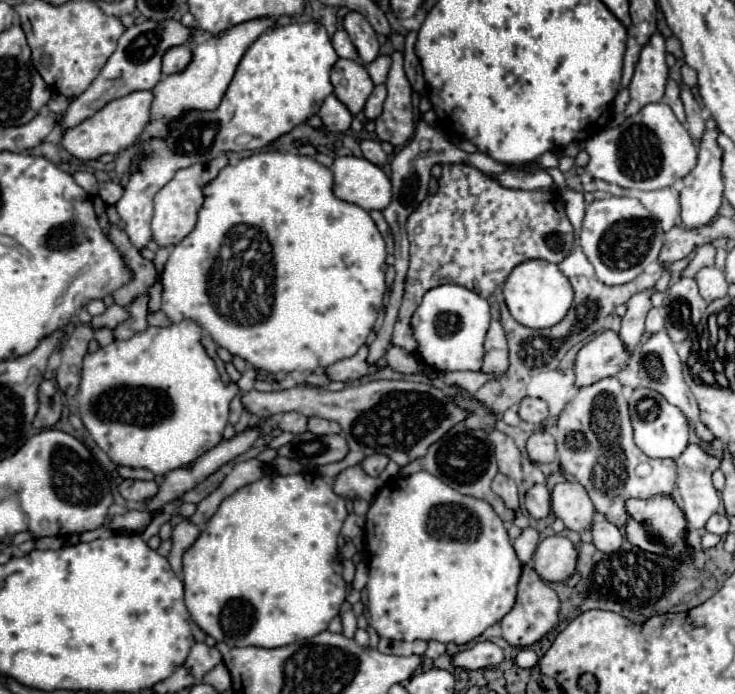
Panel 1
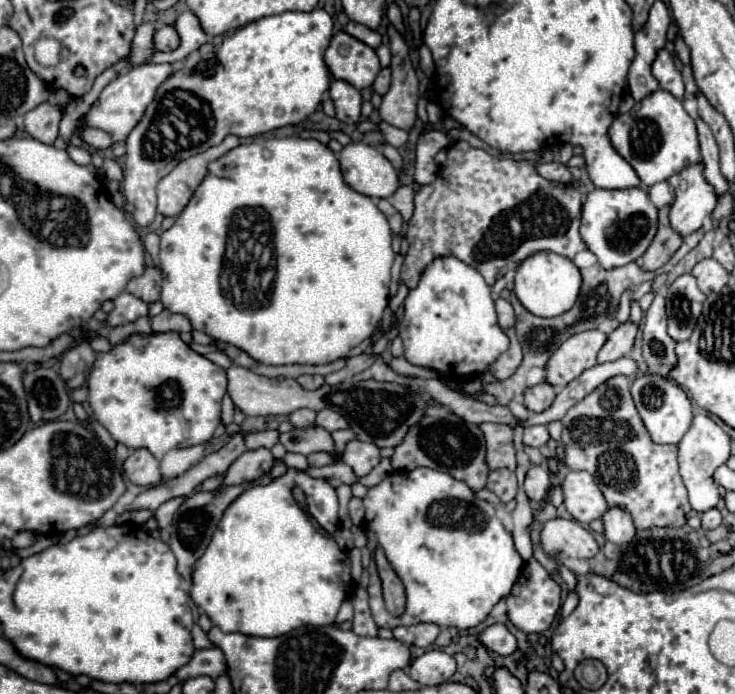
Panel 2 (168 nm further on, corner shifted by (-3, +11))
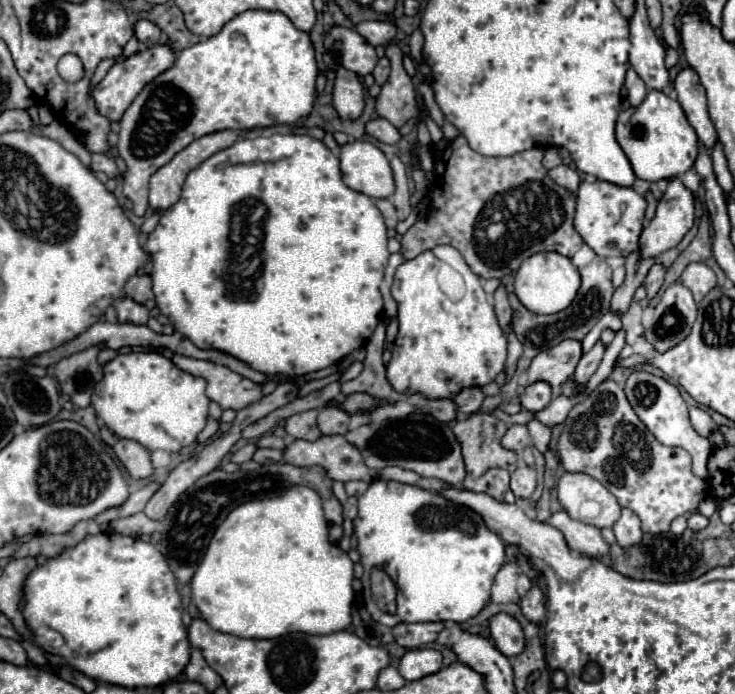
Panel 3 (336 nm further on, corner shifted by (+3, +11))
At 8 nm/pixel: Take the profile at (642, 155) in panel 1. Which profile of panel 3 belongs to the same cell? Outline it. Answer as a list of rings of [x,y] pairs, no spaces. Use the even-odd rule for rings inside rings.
[[[651,90],[647,98],[637,108],[631,110],[631,116],[627,120],[623,118],[625,116],[621,112],[617,120],[617,142],[627,154],[637,178],[649,182],[675,178],[695,164],[695,158],[699,154],[697,150],[699,138],[693,126],[687,122],[685,112],[677,100],[671,100],[659,90]]]

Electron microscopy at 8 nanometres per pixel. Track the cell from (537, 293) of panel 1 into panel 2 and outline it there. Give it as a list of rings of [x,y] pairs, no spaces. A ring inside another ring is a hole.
[[[537,252],[535,256],[529,256],[527,260],[523,260],[523,264],[519,264],[513,290],[519,302],[531,314],[551,318],[567,312],[575,304],[579,296],[579,288],[581,288],[581,274],[569,258],[563,258],[553,252]]]

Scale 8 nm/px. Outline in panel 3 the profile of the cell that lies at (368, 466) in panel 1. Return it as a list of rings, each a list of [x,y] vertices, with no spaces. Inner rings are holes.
[[[321,436],[315,442],[307,442],[307,440],[293,440],[287,448],[285,448],[285,462],[295,464],[295,466],[321,466],[325,468],[327,476],[331,480],[339,480],[339,482],[349,482],[349,480],[365,480],[365,482],[373,482],[377,478],[377,470],[371,470],[365,466],[361,452],[351,446],[345,436]]]

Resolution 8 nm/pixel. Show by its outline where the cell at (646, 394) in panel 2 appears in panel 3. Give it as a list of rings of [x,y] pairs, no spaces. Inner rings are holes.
[[[633,370],[625,382],[625,396],[627,396],[629,404],[633,406],[633,410],[637,412],[637,416],[641,418],[641,422],[649,428],[649,432],[665,446],[685,448],[692,457],[693,474],[705,478],[707,476],[707,456],[711,454],[709,438],[697,436],[697,432],[693,430],[693,426],[689,422],[689,414],[687,414],[687,404],[681,398],[679,390],[665,378],[653,376],[643,370]]]

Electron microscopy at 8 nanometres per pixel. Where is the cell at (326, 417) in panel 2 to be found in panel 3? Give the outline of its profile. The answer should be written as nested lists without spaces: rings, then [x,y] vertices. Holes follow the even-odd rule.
[[[337,406],[321,408],[317,422],[323,434],[347,434],[349,430],[349,414]]]

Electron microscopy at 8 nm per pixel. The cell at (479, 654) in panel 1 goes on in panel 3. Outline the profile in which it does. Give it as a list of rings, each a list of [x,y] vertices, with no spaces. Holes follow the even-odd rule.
[[[505,612],[491,618],[491,636],[495,640],[495,646],[505,656],[517,656],[525,650],[525,636],[519,620]]]

